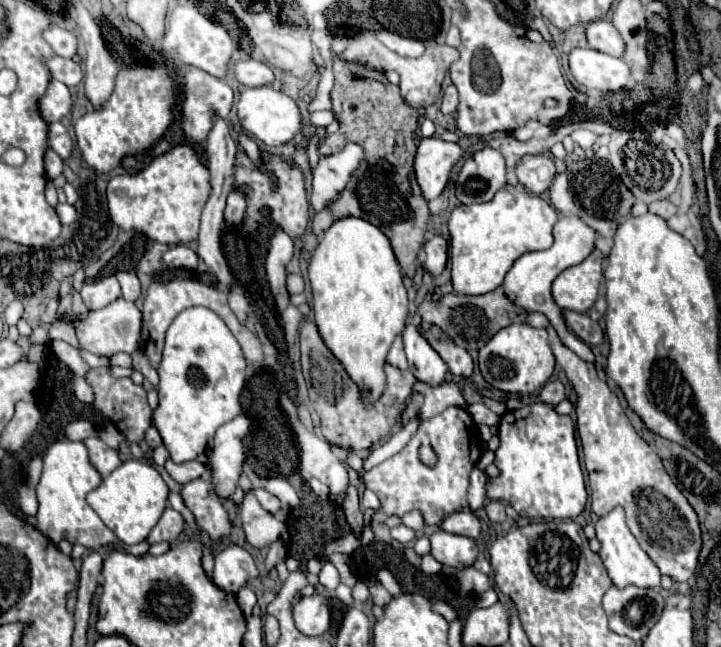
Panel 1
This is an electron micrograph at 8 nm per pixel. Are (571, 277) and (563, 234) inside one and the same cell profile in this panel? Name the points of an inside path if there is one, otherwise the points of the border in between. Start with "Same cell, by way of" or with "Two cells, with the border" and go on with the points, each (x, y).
Two cells, with the border (561, 309), (554, 302), (554, 297), (551, 293), (553, 281), (566, 268), (583, 262), (595, 249)

